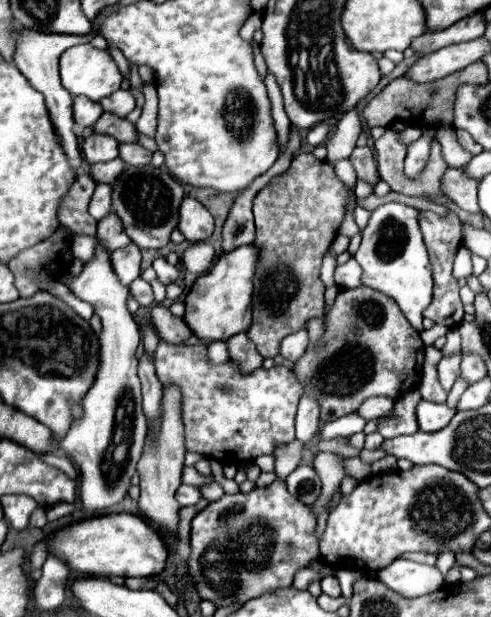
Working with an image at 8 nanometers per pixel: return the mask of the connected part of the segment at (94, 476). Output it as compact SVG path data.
M98 244L96 246L96 256L94 260L90 260L84 270L78 276L60 276L60 280L64 284L70 286L70 290L84 302L90 302L94 306L94 312L102 318L102 332L100 332L100 370L96 376L94 386L90 388L90 392L84 396L82 400L82 416L80 420L76 420L70 428L70 432L66 434L66 438L60 442L60 450L70 456L80 472L80 500L82 500L82 510L86 514L92 514L94 510L104 510L110 508L114 504L120 504L124 500L124 496L128 494L130 488L130 480L136 474L136 464L142 456L142 448L144 448L144 438L148 432L148 424L146 424L146 416L142 412L142 404L140 404L140 378L136 374L136 366L138 366L138 358L136 358L136 348L140 344L140 328L134 322L132 314L126 310L126 300L128 300L128 288L124 288L118 280L118 276L112 272L110 266L110 256L108 252Z

